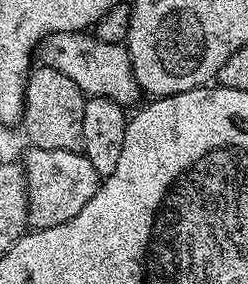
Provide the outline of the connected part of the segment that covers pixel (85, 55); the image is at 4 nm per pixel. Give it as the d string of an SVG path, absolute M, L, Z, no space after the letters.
M93 32L50 33L40 42L41 64L68 75L76 87L85 93L87 98L103 97L112 99L112 103L123 107L137 106L138 97L143 96L138 86L136 75L132 71L132 59L128 55L125 44L102 42Z

